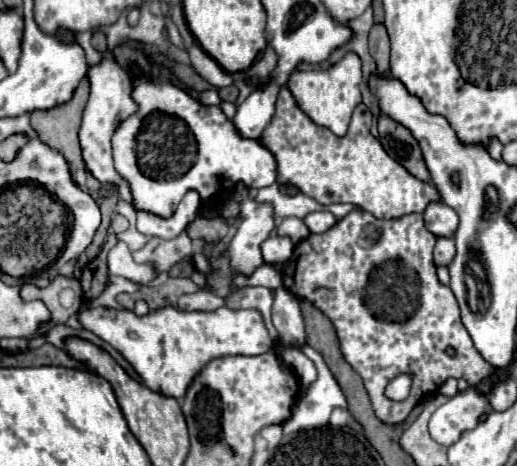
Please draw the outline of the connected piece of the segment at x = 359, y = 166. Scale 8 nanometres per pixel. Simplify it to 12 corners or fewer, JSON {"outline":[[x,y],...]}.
{"outline":[[283,87],[259,143],[321,205],[379,219],[423,213],[409,175],[359,103],[337,137]]}

